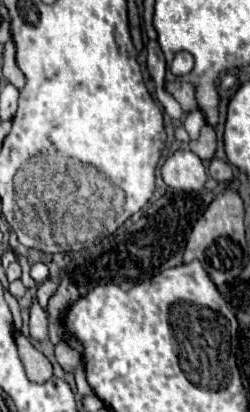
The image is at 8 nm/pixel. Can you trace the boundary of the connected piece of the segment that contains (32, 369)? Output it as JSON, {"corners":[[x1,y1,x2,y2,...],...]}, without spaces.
{"corners":[[20,330,16,332,16,342,18,342,18,352,20,352,20,360,26,368,26,376,30,382,44,382,52,376,52,364,50,360,32,346,30,338,26,338]]}

